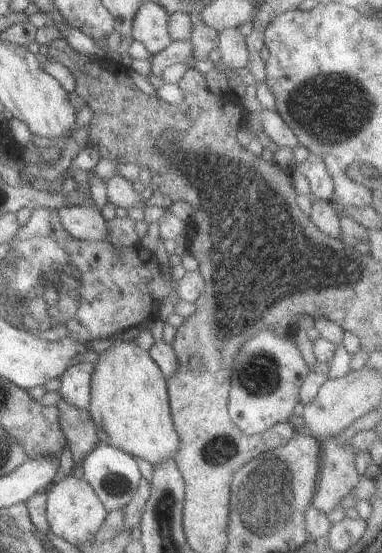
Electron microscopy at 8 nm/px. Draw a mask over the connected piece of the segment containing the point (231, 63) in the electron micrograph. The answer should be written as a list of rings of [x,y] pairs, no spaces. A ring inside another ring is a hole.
[[[228,27],[217,32],[217,47],[220,52],[220,61],[230,70],[244,68],[248,59],[245,37],[238,33],[236,27]]]

